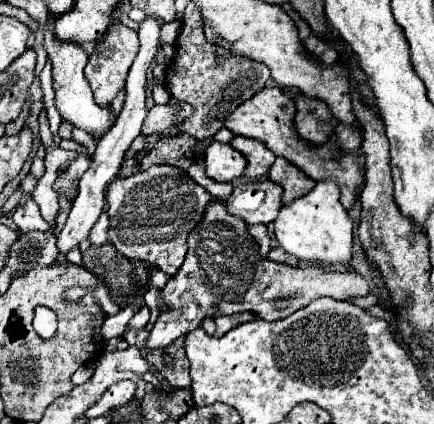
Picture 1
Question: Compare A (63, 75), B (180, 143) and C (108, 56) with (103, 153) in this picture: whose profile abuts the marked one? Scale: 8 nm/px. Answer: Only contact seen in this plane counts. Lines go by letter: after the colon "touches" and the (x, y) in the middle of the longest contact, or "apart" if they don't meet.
A: touches (110, 127)
B: apart
C: touches (134, 58)

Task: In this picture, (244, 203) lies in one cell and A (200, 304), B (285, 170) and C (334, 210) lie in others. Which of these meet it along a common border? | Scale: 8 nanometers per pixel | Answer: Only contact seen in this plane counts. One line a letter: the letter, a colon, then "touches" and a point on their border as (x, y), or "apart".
A: touches (234, 214)
B: touches (279, 185)
C: touches (278, 213)

